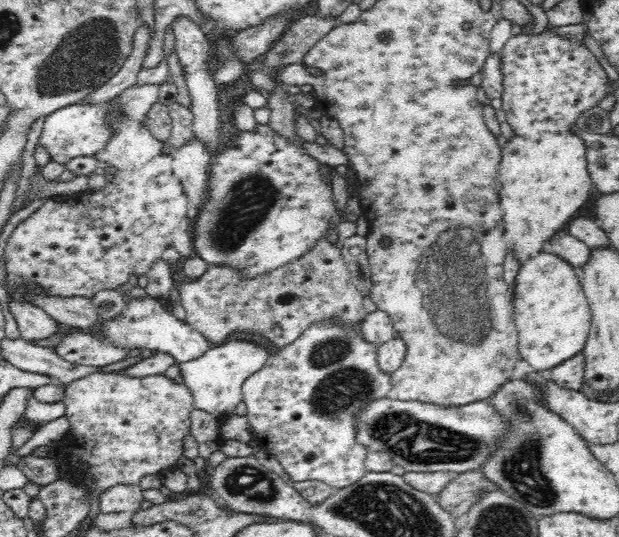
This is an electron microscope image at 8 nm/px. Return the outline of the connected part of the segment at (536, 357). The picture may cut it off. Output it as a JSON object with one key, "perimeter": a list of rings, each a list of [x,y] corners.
{"perimeter":[[[542,251],[538,254],[522,262],[522,267],[514,280],[511,305],[513,325],[516,325],[518,339],[516,353],[524,361],[528,361],[530,367],[538,369],[538,372],[542,374],[542,369],[547,372],[582,351],[590,335],[588,319],[591,320],[591,313],[588,300],[582,291],[581,280],[575,276],[570,263],[552,253]]]}

